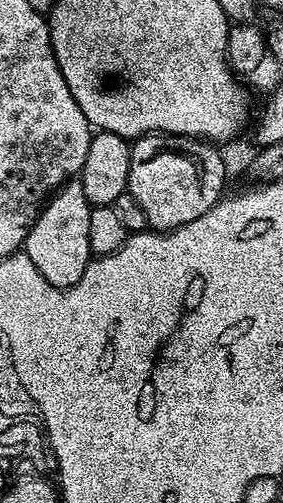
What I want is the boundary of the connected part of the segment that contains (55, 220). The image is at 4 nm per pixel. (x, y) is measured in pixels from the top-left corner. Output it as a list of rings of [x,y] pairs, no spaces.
[[[72,178],[48,199],[29,230],[22,251],[31,259],[33,266],[41,270],[45,282],[49,282],[52,288],[72,288],[81,282],[81,274],[85,274],[93,259],[89,246],[89,214],[92,207],[78,179]]]

